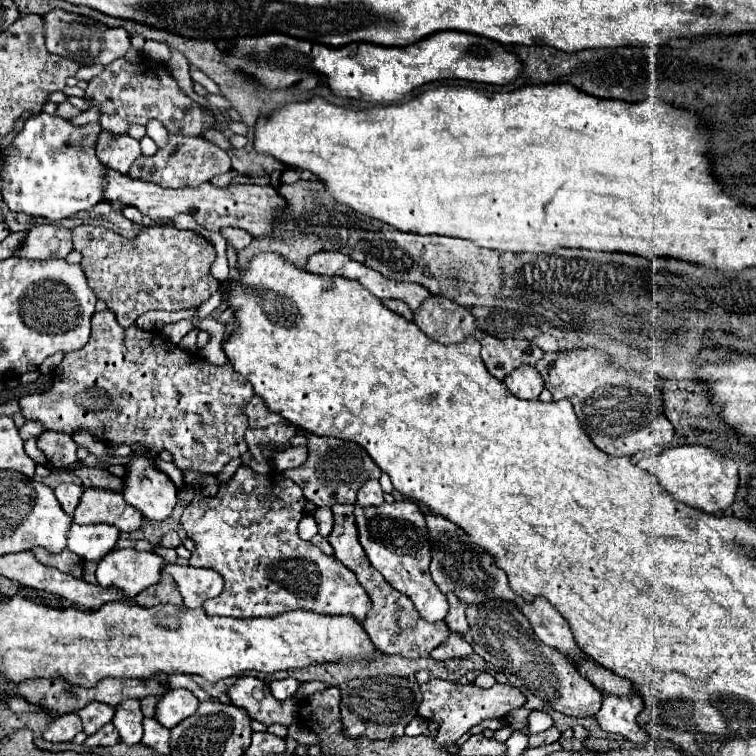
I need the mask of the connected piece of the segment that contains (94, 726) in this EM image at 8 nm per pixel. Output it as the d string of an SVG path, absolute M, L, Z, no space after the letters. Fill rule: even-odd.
M88 703L84 709L78 711L80 719L82 719L82 727L84 727L84 733L86 735L92 735L96 733L100 727L104 727L106 723L112 721L112 715L114 715L114 707L112 705L106 705L106 703Z

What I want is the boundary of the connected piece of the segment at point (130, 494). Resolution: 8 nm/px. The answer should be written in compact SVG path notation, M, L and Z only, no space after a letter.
M132 457L124 467L126 475L122 477L122 495L126 503L140 509L150 523L168 519L178 503L172 479L160 471L150 457Z

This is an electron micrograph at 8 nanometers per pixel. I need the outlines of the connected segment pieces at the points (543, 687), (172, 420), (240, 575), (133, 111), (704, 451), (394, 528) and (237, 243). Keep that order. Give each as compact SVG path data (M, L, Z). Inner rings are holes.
M490 599L480 605L470 605L466 609L466 617L468 617L468 625L470 625L470 629L466 633L466 641L472 645L474 653L478 653L482 659L498 665L498 669L508 677L508 683L514 685L526 697L526 703L524 703L526 709L546 711L548 707L552 707L552 709L560 711L564 715L570 715L570 717L592 717L600 709L602 695L596 691L596 687L592 683L588 683L576 671L576 667L566 657L562 657L562 653L546 647L534 635L528 619L522 615L522 611L514 603L502 601L502 599Z
M104 309L104 311L98 311L92 319L92 333L90 333L90 341L80 349L80 351L72 351L72 353L66 353L62 363L56 367L56 373L54 373L54 387L42 395L24 395L18 399L20 403L20 409L22 409L22 415L26 421L38 421L42 423L44 429L52 429L52 431L66 431L66 433L74 433L78 429L88 429L92 431L92 435L96 439L100 439L102 443L106 445L134 445L134 443L142 443L146 445L152 453L160 453L160 451L170 451L172 457L174 457L174 463L178 469L186 469L186 467L198 467L200 471L206 471L206 473L214 473L218 475L222 471L222 467L234 459L234 457L240 457L242 453L248 451L248 443L244 439L244 431L248 429L248 417L244 415L244 407L250 403L254 395L254 389L250 385L250 381L246 381L240 373L234 371L232 363L224 363L224 365L212 365L208 363L206 359L202 359L200 355L196 353L188 353L180 347L167 341L159 331L152 333L152 331L144 331L136 325L124 329L122 325L118 325L114 313L110 309Z
M242 465L230 481L220 485L214 499L190 503L184 509L180 523L194 541L190 565L214 569L224 579L224 591L204 603L210 615L246 619L306 609L320 615L348 613L358 621L366 617L370 597L354 573L298 537L296 521L306 515L304 505L302 489L280 471L260 475Z
M140 55L136 63L126 61L124 57L106 65L100 75L88 81L84 99L92 101L100 111L100 129L108 131L112 137L126 135L130 125L146 125L150 119L158 119L168 133L182 133L202 137L206 129L214 127L214 117L192 101L176 83L166 63L158 63Z
M682 445L664 449L656 459L654 465L646 467L658 483L672 493L678 501L698 507L706 513L718 513L732 505L736 489L738 489L738 467L732 459L718 455L710 447L704 445Z
M394 501L382 503L380 507L358 507L356 505L356 525L360 543L368 555L370 565L386 577L386 581L408 595L420 613L422 619L428 623L442 621L448 611L448 601L438 585L432 581L430 575L430 543L428 543L428 527L424 513L412 501Z
M226 227L226 229L222 229L222 235L224 235L224 239L226 239L228 243L234 245L236 251L244 249L244 247L250 245L250 241L252 241L252 235L246 233L246 231L242 231L242 229L238 229L238 227Z

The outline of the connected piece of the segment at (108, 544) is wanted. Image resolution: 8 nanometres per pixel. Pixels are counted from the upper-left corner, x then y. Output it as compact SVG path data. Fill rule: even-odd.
M72 523L68 529L68 549L80 555L84 561L100 561L110 553L118 541L118 529L106 523L78 525Z

